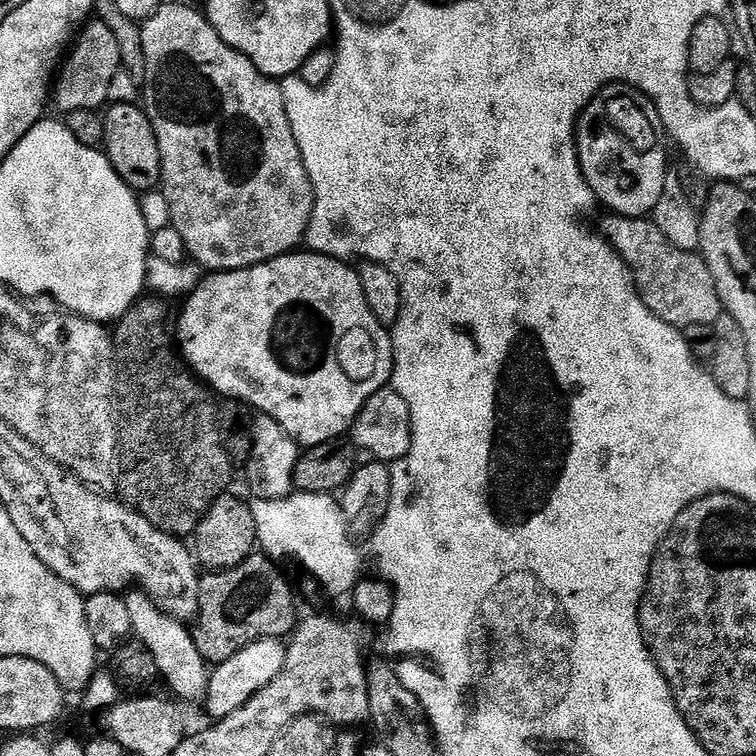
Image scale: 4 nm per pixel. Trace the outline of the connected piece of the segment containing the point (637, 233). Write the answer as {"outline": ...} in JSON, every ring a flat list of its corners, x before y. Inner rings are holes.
{"outline":[[615,214,605,217,599,231,627,262,642,302,646,302,654,315,660,316,662,322,681,330,699,324,715,325,722,314,722,305,714,286,714,278,703,256,696,252,678,250,678,246,669,244,662,230,658,230,651,219]]}

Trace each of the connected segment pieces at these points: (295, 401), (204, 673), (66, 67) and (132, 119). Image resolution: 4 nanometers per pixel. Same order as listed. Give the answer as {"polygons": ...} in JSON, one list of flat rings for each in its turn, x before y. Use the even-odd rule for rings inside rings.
{"polygons":[[[297,250,286,256,262,262,258,266,250,266,233,272,214,272,205,275,200,285,192,291,192,295,183,301,184,309,180,317,174,320,174,336,182,349,182,359,217,397,229,400,241,400,257,413,274,418,294,438,297,444,305,449,325,444,331,440,339,440,351,433,360,411,370,402,378,390,389,387,392,378,392,337,389,329,376,317,374,310,364,297,359,271,343,260,335,260,333,256,323,256,311,250]],[[132,590,124,596,130,610,132,636,144,644,154,654,154,662,158,662,160,680,168,683,173,692,182,700,196,704,208,694,208,678,210,665,198,654,198,646,194,642,189,625,182,620,175,620,170,614,163,612,143,590]],[[93,19,77,35,55,77,54,104,56,100,64,114,74,110,103,109,109,103,110,82,114,82,114,74,121,70,118,38,114,38,114,30,110,30,103,20]],[[139,103,112,104,103,113,104,139,103,153,114,166,114,170,130,186,133,192,143,194,154,192,160,188,162,174,162,158,158,150,158,138,154,134,154,126]]]}

